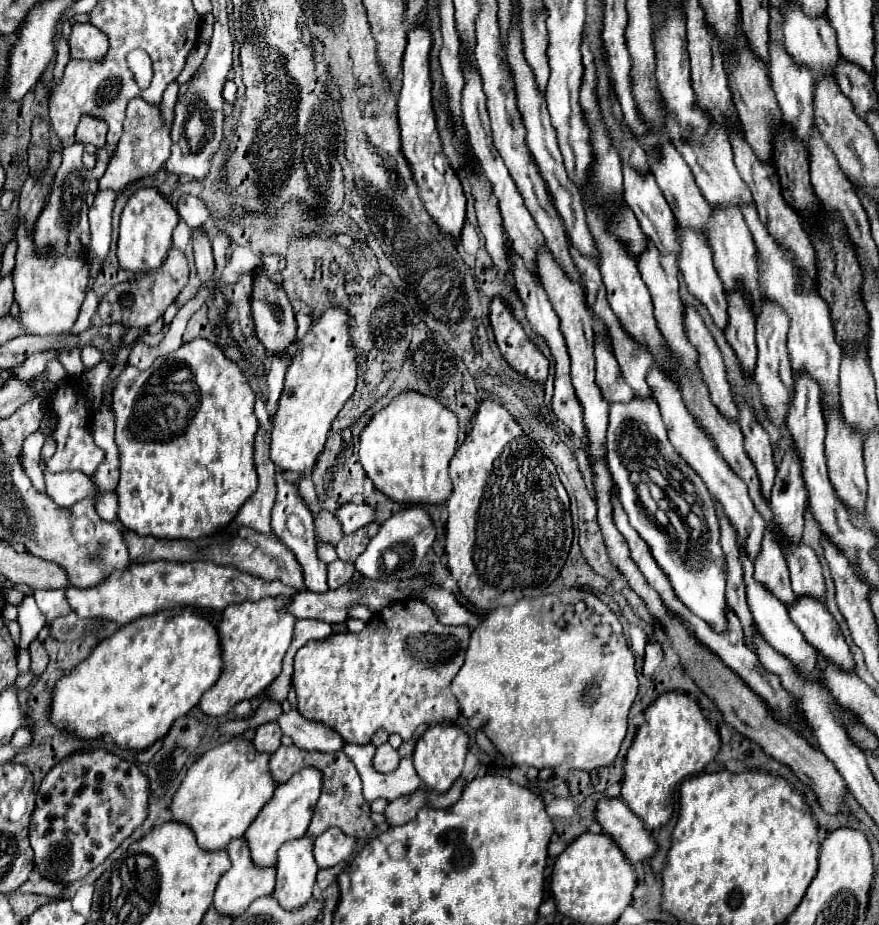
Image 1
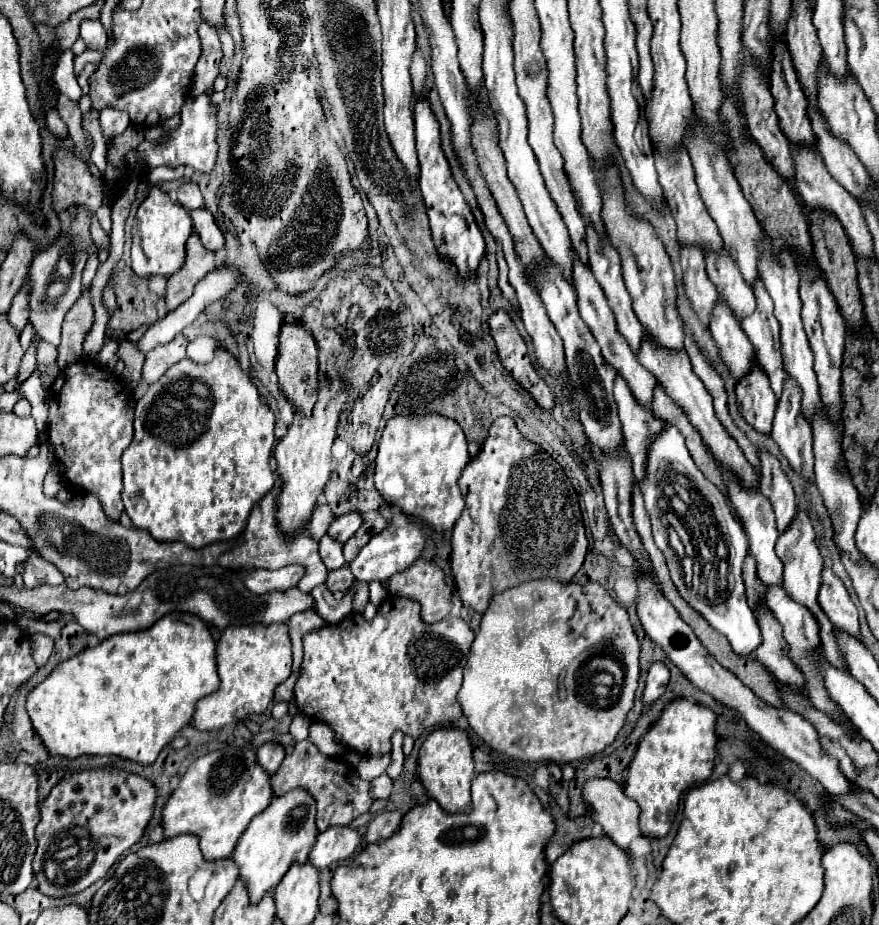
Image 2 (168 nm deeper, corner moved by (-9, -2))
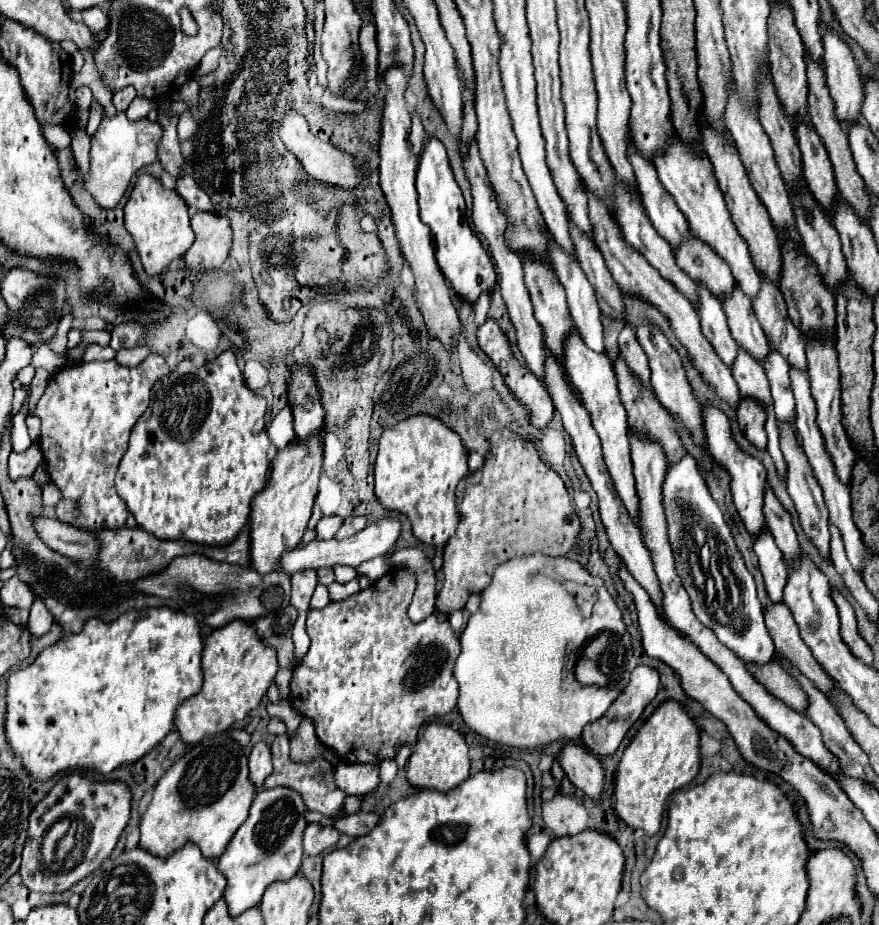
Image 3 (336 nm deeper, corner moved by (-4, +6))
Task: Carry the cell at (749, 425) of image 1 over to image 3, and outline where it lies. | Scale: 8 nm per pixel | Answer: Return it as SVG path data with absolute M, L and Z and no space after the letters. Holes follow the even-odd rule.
M766 486L764 514L766 514L766 520L768 520L768 528L770 528L776 544L778 544L778 548L782 550L784 562L790 566L790 562L794 562L800 556L802 550L800 550L800 544L798 544L796 532L792 528L790 514L782 508L782 504L778 502L778 498L770 490L770 486Z

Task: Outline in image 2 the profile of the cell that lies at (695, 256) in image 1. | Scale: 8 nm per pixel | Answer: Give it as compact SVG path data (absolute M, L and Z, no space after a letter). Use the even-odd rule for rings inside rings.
M717 298L709 330L719 346L719 354L735 380L739 380L749 368L755 358L755 350L751 348L751 342L747 340L747 334L741 330L739 322L735 320L733 312L727 308L727 302Z

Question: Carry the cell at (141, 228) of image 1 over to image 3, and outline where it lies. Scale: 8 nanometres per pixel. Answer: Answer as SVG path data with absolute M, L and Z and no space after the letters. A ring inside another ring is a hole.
M142 174L136 180L132 194L124 206L124 222L126 222L126 230L132 234L136 242L142 266L150 276L160 274L170 266L172 260L182 258L194 242L188 204L182 200L182 196L178 196L176 190L164 188L160 180L150 174Z

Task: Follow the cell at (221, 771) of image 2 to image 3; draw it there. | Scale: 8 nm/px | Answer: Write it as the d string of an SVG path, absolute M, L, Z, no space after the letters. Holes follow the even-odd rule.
M226 734L206 738L192 752L182 754L164 772L164 776L158 780L158 784L154 788L152 800L140 820L140 844L138 846L148 850L154 856L166 858L166 856L174 854L174 850L182 848L186 842L192 842L202 850L204 858L218 858L224 852L230 838L234 836L234 832L240 828L242 820L246 820L252 798L256 794L252 782L248 780L246 762L248 762L248 758L242 752L242 748L240 750L226 748Z

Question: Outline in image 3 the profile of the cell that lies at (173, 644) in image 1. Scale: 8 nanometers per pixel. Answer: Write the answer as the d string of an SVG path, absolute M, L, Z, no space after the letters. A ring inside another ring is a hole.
M168 606L160 608L146 608L146 610L128 610L118 618L104 622L102 618L86 620L84 628L78 634L64 634L56 644L44 648L32 664L20 668L8 676L6 682L6 720L4 720L4 734L12 748L12 752L22 760L24 770L36 782L46 782L54 778L62 770L72 768L92 768L102 774L110 774L114 768L134 764L140 760L148 750L160 744L160 740L174 730L174 712L178 704L190 696L194 696L202 688L202 638L200 628L194 616L186 616L184 612L176 612Z

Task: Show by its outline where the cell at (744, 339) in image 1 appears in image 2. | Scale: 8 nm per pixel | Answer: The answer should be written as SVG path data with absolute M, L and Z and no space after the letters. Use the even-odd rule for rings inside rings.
M757 360L751 366L751 372L743 376L743 380L737 382L737 402L743 418L759 432L769 434L771 432L771 422L773 414L777 408L777 398L771 390L771 384L767 380L767 374L759 368ZM745 396L751 396L751 408L743 408Z

